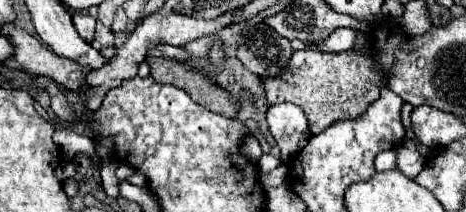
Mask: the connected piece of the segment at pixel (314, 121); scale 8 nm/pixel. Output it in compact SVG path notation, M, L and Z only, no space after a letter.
M317 50L293 52L287 72L279 78L263 78L269 104L291 102L303 108L311 134L321 134L329 124L345 118L359 118L381 94L381 74L375 70L371 52L323 54Z

